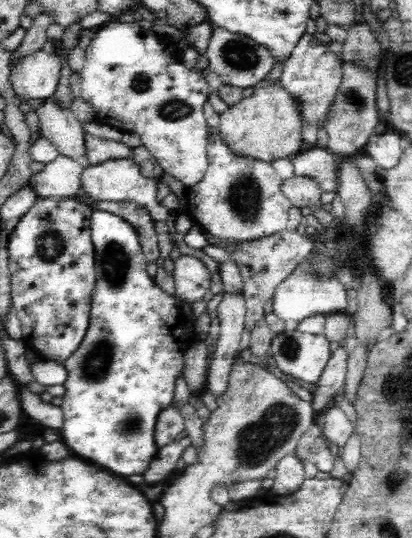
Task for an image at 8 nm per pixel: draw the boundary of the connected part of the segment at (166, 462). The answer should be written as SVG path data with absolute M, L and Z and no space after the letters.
M185 435L179 441L173 441L164 447L158 448L156 457L152 459L150 466L141 474L142 482L139 487L145 488L155 484L165 484L166 478L176 468L176 462L182 456L182 451L191 444L191 439Z

